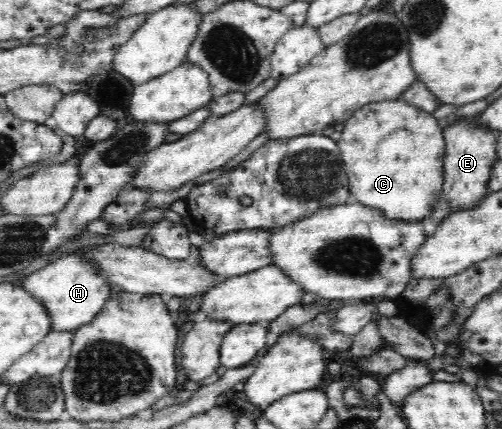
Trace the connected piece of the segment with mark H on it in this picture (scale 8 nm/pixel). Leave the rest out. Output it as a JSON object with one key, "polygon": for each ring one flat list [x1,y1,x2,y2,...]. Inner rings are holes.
{"polygon":[[92,245,83,246,72,254,53,259,45,267,31,273,21,283,25,290,33,295,46,308,51,319,51,329,54,331,76,331,78,327,90,323,99,311,102,311,104,304,112,295,110,284,97,272,97,265,93,265,89,259,85,259,83,253]]}

